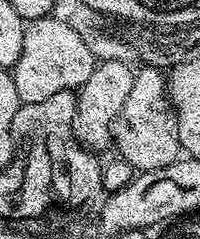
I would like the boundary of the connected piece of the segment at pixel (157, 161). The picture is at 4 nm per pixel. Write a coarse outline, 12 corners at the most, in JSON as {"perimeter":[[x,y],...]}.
{"perimeter":[[160,67],[135,70],[113,146],[137,172],[181,157]]}

